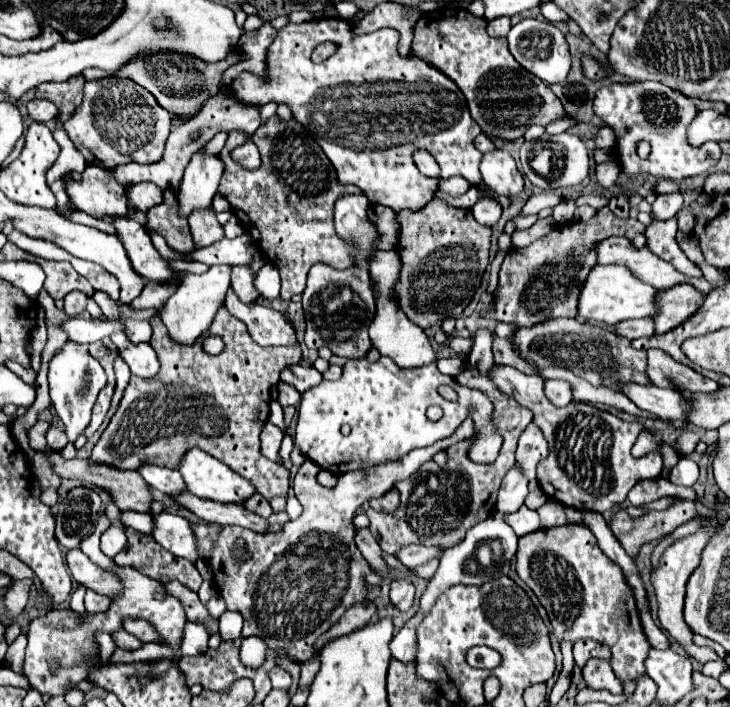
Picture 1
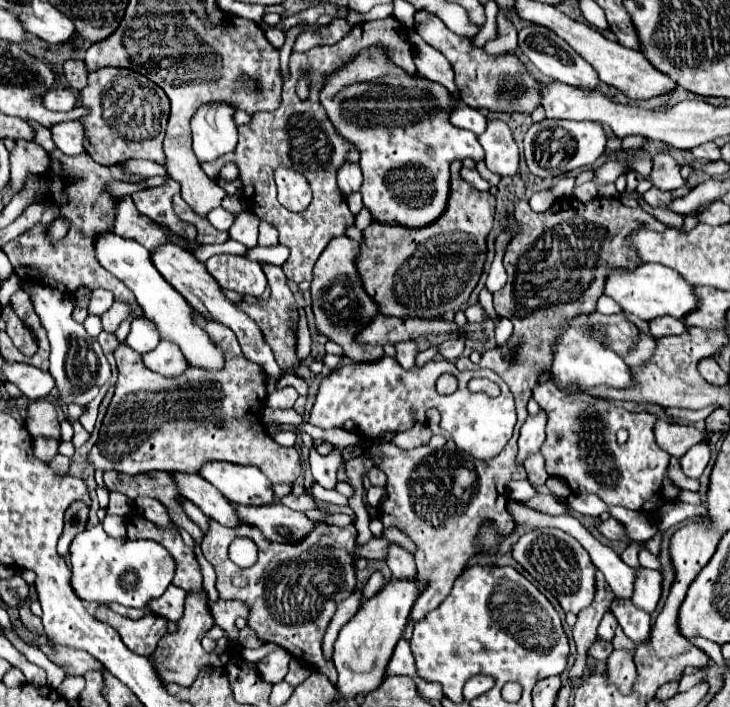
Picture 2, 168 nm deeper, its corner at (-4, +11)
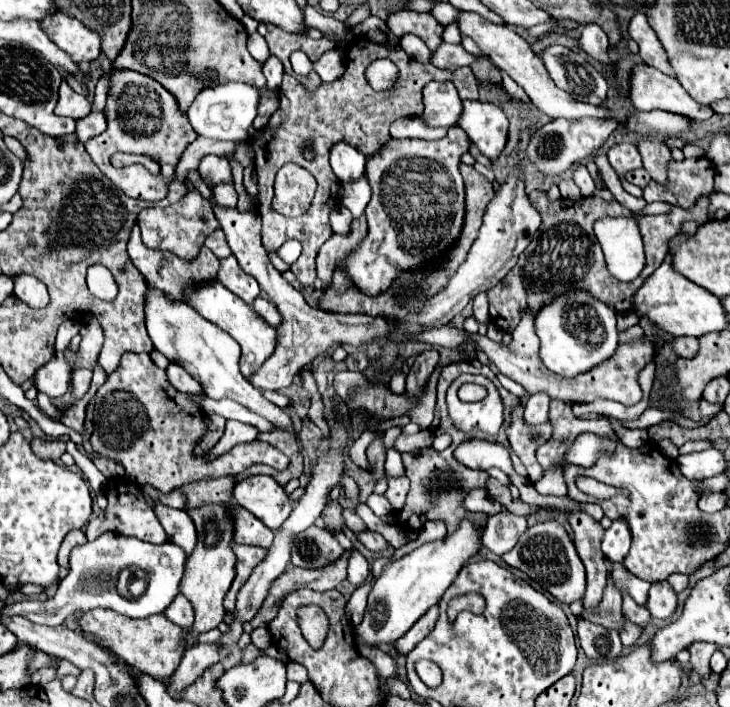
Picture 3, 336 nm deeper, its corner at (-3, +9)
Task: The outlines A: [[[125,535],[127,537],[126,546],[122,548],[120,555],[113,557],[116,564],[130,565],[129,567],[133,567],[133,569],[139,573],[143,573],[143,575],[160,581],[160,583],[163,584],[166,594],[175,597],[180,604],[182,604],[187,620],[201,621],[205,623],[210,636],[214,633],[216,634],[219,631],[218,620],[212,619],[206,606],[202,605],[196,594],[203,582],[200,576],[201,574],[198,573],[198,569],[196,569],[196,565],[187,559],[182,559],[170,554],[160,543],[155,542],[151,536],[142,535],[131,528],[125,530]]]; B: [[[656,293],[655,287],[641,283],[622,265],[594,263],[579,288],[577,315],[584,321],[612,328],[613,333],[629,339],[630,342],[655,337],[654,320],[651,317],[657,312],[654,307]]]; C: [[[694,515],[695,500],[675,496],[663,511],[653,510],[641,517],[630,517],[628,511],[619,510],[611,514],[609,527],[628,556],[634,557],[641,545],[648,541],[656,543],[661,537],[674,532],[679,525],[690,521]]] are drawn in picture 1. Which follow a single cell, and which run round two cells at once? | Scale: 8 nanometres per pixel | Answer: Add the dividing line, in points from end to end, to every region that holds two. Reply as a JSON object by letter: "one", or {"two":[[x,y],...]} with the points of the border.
{"A":{"two":[[163,584],[168,580],[175,579],[195,592]]},"B":{"two":[[650,318],[625,318],[615,322],[610,327]]},"C":"one"}

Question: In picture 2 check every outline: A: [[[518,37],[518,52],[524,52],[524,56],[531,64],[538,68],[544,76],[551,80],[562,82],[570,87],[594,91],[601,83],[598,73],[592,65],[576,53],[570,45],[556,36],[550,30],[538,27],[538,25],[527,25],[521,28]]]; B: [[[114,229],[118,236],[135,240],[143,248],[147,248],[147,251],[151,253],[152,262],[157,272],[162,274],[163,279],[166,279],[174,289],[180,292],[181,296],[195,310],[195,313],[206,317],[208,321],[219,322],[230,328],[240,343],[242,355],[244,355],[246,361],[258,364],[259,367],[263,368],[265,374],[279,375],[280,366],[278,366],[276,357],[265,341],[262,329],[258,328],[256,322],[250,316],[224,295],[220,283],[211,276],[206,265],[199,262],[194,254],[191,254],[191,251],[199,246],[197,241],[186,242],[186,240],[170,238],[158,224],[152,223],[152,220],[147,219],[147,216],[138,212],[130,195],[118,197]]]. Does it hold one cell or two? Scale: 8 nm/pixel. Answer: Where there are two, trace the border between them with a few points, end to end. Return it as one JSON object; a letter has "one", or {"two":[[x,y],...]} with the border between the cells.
{"A":"one","B":{"two":[[190,251],[167,242],[151,253]]}}

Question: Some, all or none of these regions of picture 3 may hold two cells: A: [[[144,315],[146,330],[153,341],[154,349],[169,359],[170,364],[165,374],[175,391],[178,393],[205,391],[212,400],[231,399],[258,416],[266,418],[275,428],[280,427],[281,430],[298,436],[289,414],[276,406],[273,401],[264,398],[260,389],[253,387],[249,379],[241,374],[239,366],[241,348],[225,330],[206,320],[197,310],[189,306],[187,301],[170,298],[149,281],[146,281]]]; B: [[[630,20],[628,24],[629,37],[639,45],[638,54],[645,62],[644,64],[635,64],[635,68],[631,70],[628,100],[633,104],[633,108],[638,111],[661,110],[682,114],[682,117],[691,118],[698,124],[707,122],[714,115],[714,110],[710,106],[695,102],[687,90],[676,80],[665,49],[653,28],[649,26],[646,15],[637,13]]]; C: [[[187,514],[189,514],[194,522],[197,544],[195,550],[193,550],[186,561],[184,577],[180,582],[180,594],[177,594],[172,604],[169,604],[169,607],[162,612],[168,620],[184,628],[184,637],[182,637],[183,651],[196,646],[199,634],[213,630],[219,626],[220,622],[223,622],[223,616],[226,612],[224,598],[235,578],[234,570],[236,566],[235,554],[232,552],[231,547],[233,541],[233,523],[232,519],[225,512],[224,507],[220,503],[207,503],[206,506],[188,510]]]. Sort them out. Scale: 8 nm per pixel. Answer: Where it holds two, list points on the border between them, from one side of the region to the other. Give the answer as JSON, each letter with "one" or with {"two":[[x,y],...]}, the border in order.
{"A":{"two":[[170,363],[180,365],[196,379],[202,390]]},"B":{"two":[[644,63],[653,65],[674,77]]},"C":{"two":[[180,592],[191,604],[193,611],[192,623],[184,628]]}}

